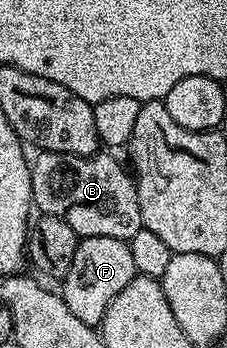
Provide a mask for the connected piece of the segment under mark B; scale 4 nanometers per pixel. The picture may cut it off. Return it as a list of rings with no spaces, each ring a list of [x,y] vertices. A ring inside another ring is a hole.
[[[51,150],[35,153],[30,162],[30,183],[37,213],[64,220],[79,238],[112,236],[121,242],[129,242],[138,230],[143,229],[138,184],[131,171],[122,170],[121,164],[110,154],[113,153],[99,152],[90,158],[81,158]]]

